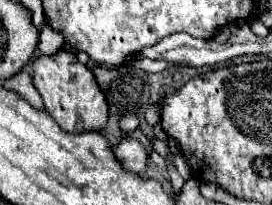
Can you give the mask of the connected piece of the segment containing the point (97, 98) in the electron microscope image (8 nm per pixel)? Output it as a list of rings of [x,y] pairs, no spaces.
[[[60,49],[52,57],[38,57],[34,63],[34,87],[44,99],[46,113],[68,133],[104,131],[108,123],[108,103],[92,71],[82,65],[74,53]]]

